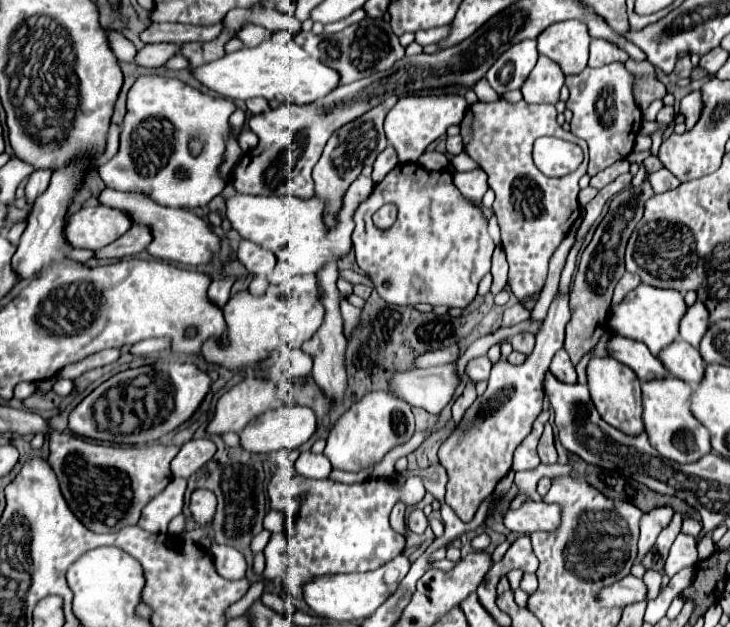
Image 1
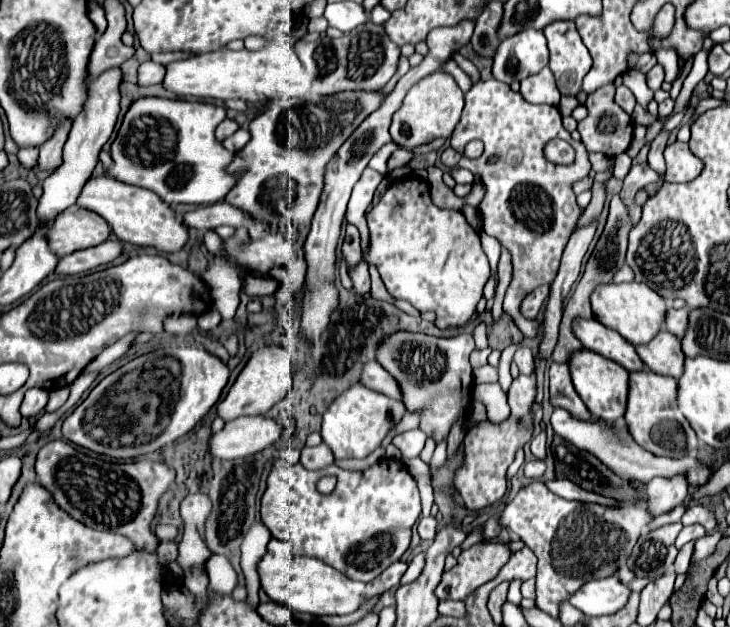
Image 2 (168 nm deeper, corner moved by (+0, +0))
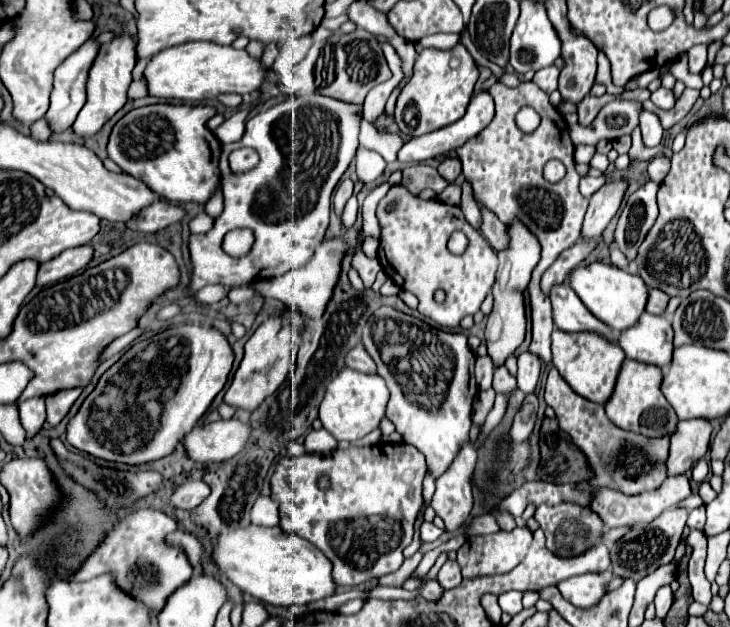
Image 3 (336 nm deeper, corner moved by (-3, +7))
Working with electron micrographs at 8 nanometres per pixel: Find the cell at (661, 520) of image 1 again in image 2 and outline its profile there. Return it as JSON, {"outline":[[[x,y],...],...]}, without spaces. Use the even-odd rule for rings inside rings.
{"outline":[[[683,475],[655,477],[647,485],[647,495],[649,495],[649,511],[661,515],[685,501],[685,497],[689,495],[689,485]]]}

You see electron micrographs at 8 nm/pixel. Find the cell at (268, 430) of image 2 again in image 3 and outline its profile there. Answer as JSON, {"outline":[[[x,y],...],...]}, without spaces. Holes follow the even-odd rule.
{"outline":[[[238,418],[218,420],[202,428],[194,428],[184,436],[184,448],[196,462],[222,462],[230,460],[250,440],[250,424]]]}

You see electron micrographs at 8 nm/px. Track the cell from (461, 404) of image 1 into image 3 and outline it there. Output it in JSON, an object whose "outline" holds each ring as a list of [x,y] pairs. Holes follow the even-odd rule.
{"outline":[[[472,442],[464,444],[456,454],[456,460],[448,466],[448,472],[436,480],[436,492],[432,496],[432,508],[444,518],[446,532],[462,528],[472,510],[472,486],[470,474],[476,464],[476,450]]]}

